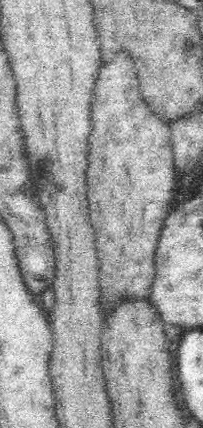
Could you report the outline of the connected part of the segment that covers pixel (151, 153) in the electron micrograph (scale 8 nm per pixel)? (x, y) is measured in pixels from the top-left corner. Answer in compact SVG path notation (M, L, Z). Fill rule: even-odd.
M120 54L113 63L102 66L95 78L93 96L91 98L91 115L93 118L91 135L87 142L88 149L88 165L85 170L85 183L86 183L86 200L88 207L88 222L92 227L92 234L94 235L95 253L97 254L97 264L99 266L99 306L101 307L101 316L103 319L103 325L109 325L110 320L116 316L116 312L120 308L124 308L126 304L138 304L138 301L148 300L151 292L151 283L155 276L156 270L156 248L160 239L160 233L163 231L166 219L169 217L173 207L174 180L172 166L172 147L170 144L170 133L168 125L160 122L156 116L152 114L150 109L144 106L140 94L138 94L138 78L136 78L136 72L130 64L130 59L125 54Z

